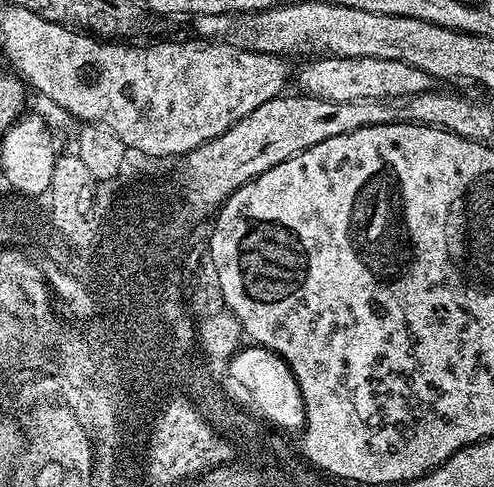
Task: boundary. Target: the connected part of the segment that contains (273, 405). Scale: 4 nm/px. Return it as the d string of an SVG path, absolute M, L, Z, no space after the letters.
M253 345L242 347L229 360L230 381L236 384L247 394L252 411L272 427L282 430L298 431L306 425L304 416L304 400L300 395L300 388L296 378L287 363L279 355L272 353L262 346Z

